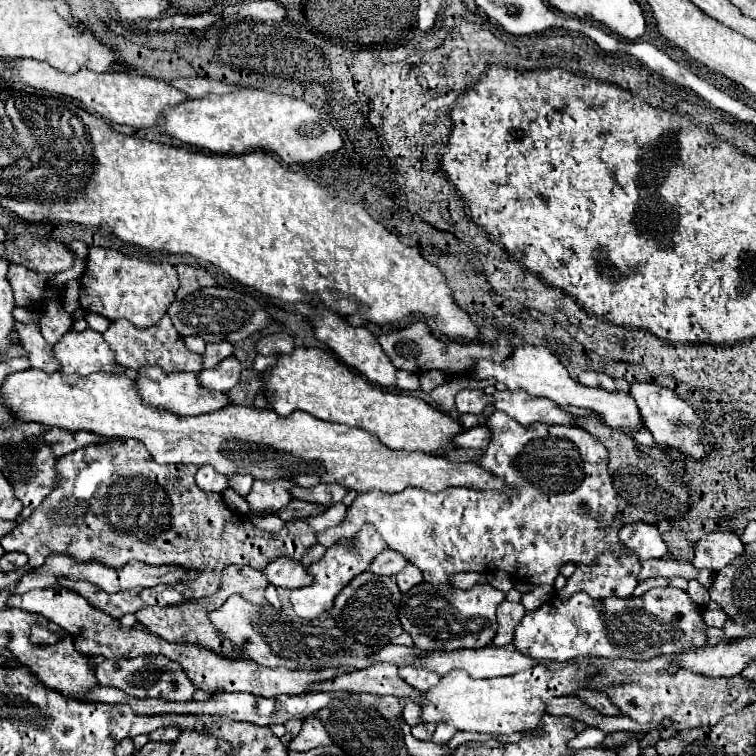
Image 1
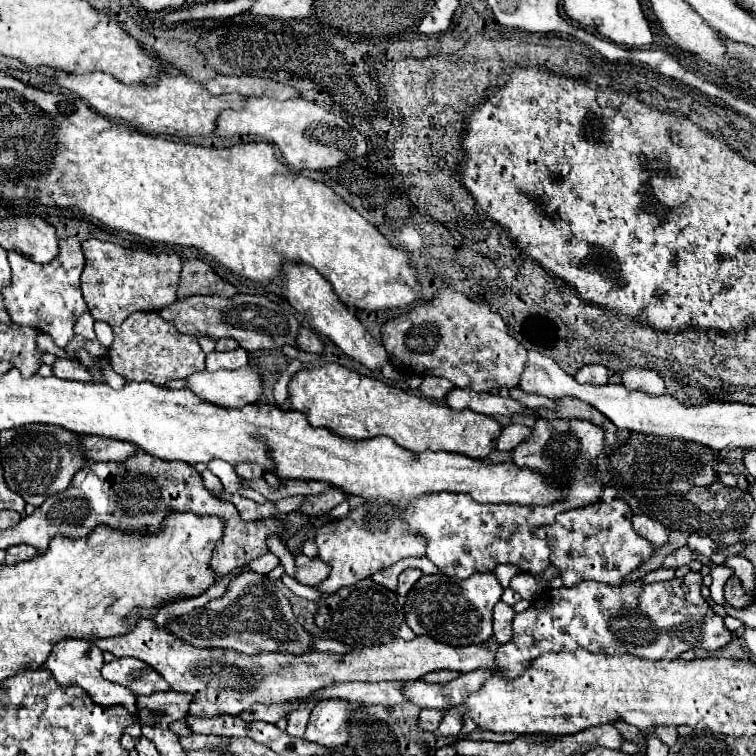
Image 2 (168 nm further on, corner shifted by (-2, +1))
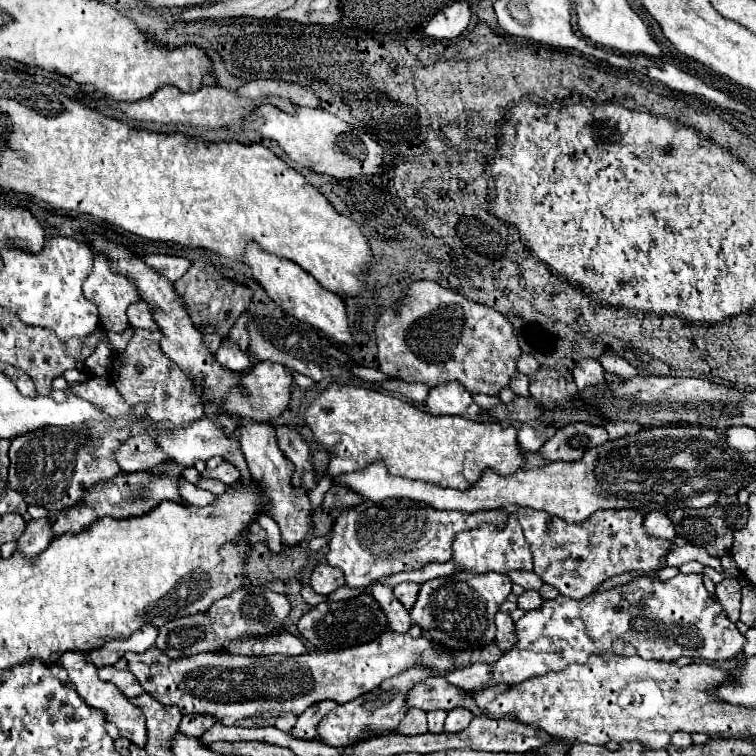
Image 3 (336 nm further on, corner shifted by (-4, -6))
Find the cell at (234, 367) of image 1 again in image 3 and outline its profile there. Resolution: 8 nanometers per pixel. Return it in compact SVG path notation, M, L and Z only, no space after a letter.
M223 339L223 343L217 349L215 357L217 357L217 361L223 367L227 367L231 371L245 371L245 369L249 369L249 357L247 357L247 353L243 353L233 341L225 341Z

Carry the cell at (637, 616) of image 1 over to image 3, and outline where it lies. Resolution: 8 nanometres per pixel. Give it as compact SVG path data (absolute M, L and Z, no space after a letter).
M683 575L669 581L659 581L651 577L635 577L625 585L613 587L603 593L591 593L581 601L569 599L559 595L557 599L543 601L539 609L525 613L515 623L519 645L513 647L509 653L493 665L493 679L507 685L517 685L531 677L547 675L549 671L561 671L565 665L579 663L583 665L589 655L601 653L615 653L615 655L639 655L643 659L661 659L661 661L675 661L681 655L691 659L711 659L711 661L727 661L733 659L737 653L743 651L745 637L737 631L735 623L729 621L723 607L711 595L701 575Z

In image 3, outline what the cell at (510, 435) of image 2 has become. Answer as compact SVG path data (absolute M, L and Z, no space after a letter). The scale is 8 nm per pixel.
M521 425L519 445L523 451L539 451L541 445L555 435L555 425Z

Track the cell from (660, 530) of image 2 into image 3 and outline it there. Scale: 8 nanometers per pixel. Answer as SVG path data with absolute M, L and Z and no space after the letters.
M663 511L647 513L645 529L649 535L661 537L661 539L673 539L675 537L675 527L673 527L671 519L667 517L667 513L663 513Z

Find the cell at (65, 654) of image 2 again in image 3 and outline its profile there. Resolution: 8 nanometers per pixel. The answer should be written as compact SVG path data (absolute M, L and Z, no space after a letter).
M67 651L67 653L59 659L59 665L67 671L67 675L69 675L69 679L71 679L71 683L73 683L75 691L79 693L79 697L81 697L81 699L83 699L89 707L103 711L105 719L107 719L109 723L117 725L117 729L119 729L119 735L121 735L121 737L129 739L131 743L135 743L135 745L137 745L137 747L141 747L141 749L147 745L145 721L143 721L143 717L141 717L139 709L137 709L135 705L131 705L131 703L129 703L129 699L127 699L123 693L119 693L115 685L105 683L105 681L101 681L101 679L97 677L97 667L95 667L93 663L87 663L87 661L85 661L85 653Z

